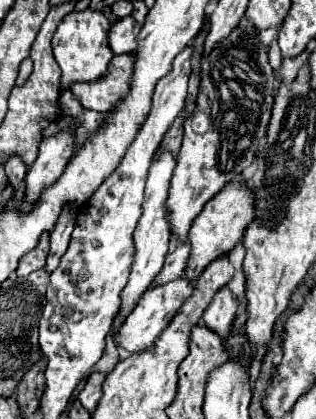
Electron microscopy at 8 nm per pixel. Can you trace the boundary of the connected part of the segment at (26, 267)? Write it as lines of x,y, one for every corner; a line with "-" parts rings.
42,234
38,246
20,258
20,264
16,268
16,276
22,278
22,276
28,276
34,270
44,268
46,256
48,256
48,234

